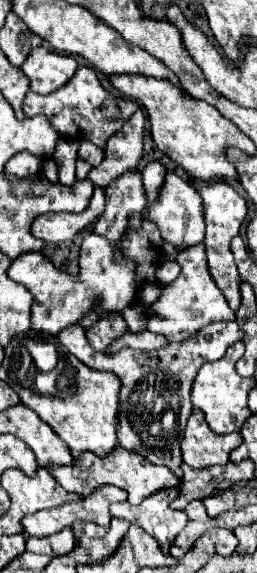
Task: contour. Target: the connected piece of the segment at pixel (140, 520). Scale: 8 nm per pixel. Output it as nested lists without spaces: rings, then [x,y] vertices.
[[[162,490],[154,496],[146,498],[142,504],[112,504],[110,514],[114,518],[128,520],[130,524],[138,524],[146,534],[154,536],[154,540],[160,544],[162,552],[166,556],[170,554],[170,546],[180,534],[180,530],[186,526],[188,516],[182,510],[172,510],[170,502],[178,498],[178,490]]]

